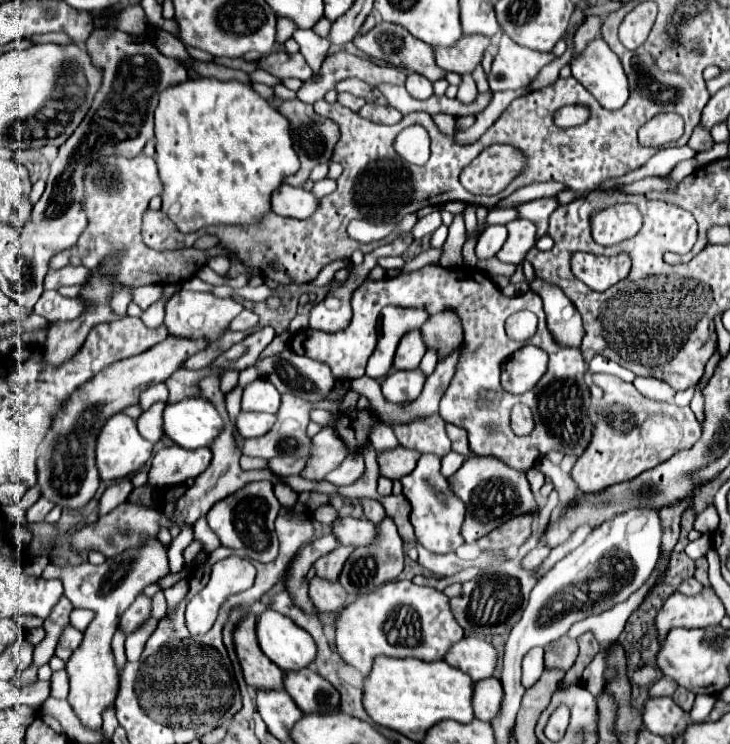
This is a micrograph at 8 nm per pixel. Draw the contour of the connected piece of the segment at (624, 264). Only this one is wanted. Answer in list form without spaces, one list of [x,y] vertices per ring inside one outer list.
[[[574,253],[574,275],[594,291],[606,291],[614,283],[622,281],[630,271],[630,259],[626,255],[598,257],[590,253]]]

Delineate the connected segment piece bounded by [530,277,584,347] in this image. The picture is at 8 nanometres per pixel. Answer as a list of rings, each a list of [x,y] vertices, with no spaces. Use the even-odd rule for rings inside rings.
[[[534,277],[530,289],[538,293],[544,301],[548,329],[554,333],[554,339],[560,345],[580,347],[584,333],[582,319],[578,309],[574,309],[574,303],[570,303],[570,299],[566,297],[566,293],[558,285],[542,281],[542,277]]]

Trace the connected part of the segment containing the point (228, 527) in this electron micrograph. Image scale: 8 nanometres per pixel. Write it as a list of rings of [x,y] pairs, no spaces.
[[[258,481],[258,483],[248,483],[240,491],[218,501],[208,511],[206,521],[208,521],[210,529],[218,535],[218,539],[224,547],[230,547],[260,563],[270,563],[276,559],[278,547],[280,547],[276,531],[274,531],[274,519],[276,519],[280,507],[282,505],[274,495],[274,485],[270,481]]]

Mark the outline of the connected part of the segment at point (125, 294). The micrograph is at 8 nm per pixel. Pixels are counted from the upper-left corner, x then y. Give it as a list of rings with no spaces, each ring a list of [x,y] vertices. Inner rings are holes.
[[[122,289],[120,293],[116,293],[110,301],[110,307],[112,311],[118,315],[118,317],[124,317],[126,315],[126,309],[128,309],[128,303],[130,303],[130,289]]]

